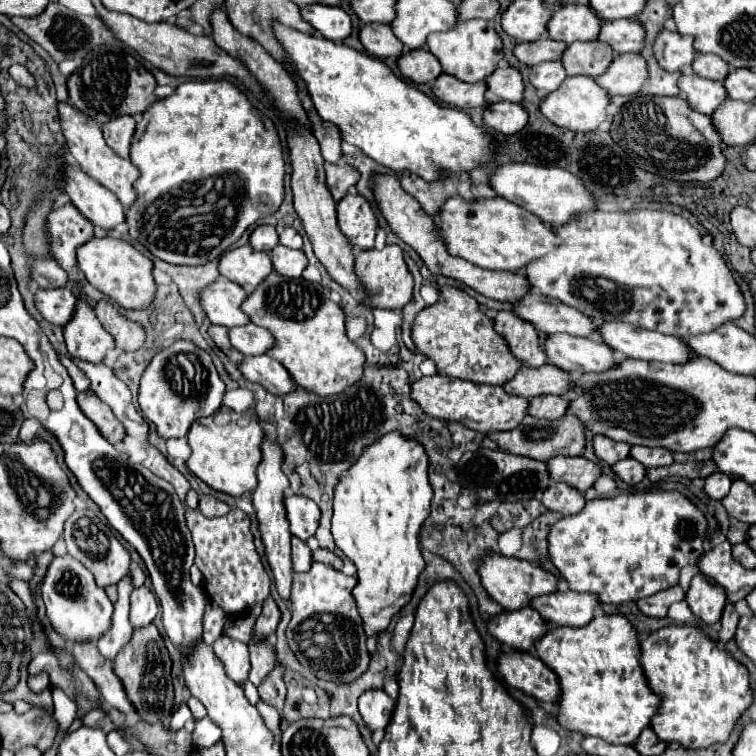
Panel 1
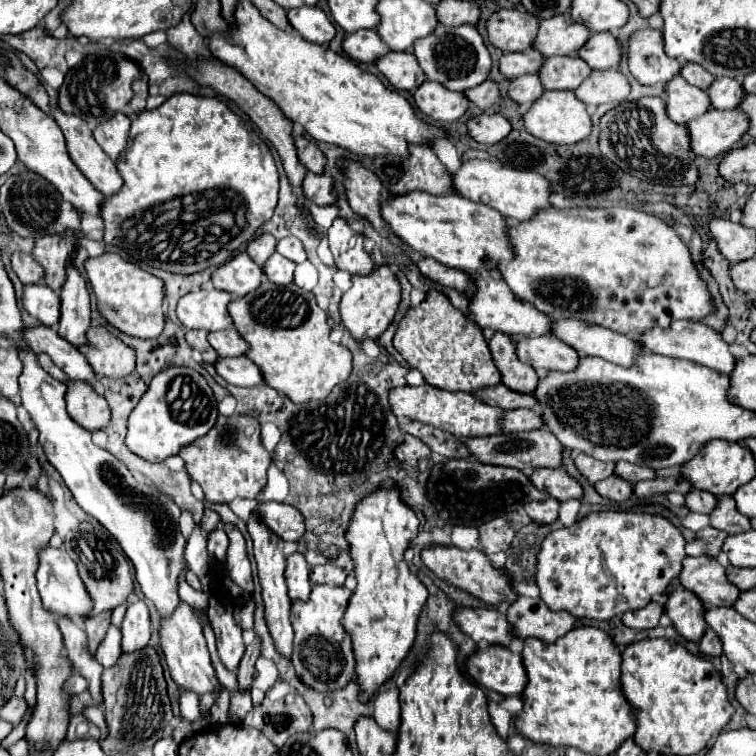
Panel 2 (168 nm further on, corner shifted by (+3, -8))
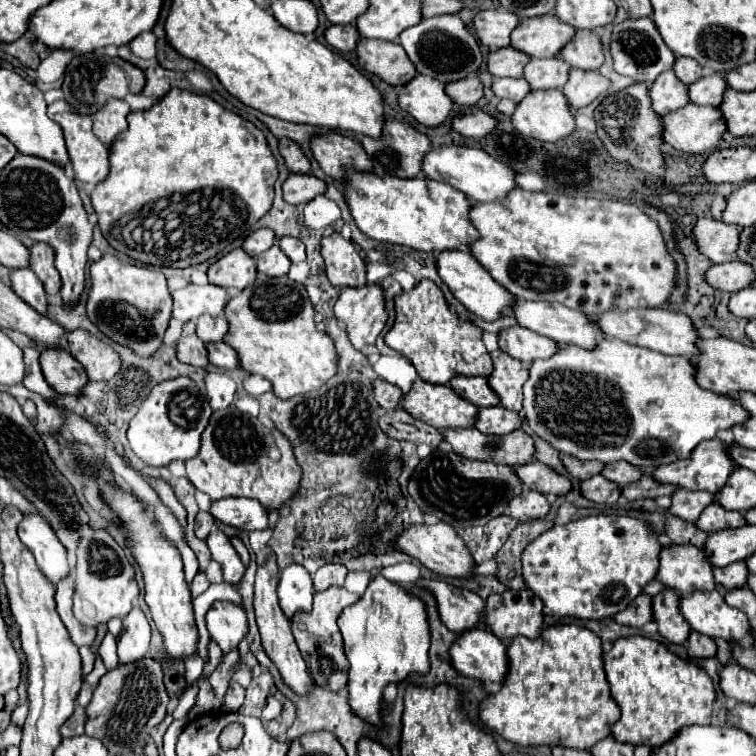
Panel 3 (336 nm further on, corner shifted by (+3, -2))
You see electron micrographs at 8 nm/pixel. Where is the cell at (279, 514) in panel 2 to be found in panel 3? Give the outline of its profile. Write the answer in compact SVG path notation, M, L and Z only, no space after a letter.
M230 497L230 499L212 501L210 515L216 521L242 531L268 529L268 511L256 499Z

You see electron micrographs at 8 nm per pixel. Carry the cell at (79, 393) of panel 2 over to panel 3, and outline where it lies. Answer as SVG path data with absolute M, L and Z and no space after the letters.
M44 349L40 367L48 385L60 395L76 395L88 383L82 365L66 349Z

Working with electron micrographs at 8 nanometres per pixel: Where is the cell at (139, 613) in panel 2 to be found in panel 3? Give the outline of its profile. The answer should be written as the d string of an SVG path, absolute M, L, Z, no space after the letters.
M134 607L122 619L122 633L118 637L118 661L126 665L128 661L140 661L148 653L150 625L140 607Z

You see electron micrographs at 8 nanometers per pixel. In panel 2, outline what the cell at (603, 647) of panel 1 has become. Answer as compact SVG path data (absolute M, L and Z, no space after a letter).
M576 627L554 643L526 639L522 651L528 673L524 709L516 729L534 743L576 747L590 755L610 755L636 731L634 707L622 695L622 655L614 639L598 627Z

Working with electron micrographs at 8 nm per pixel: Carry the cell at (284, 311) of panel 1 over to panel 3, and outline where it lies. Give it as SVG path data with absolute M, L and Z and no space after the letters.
M258 273L252 285L226 303L224 313L230 325L224 343L238 353L240 367L268 379L274 395L280 399L310 393L334 377L336 349L332 339L318 331L314 307L308 301L304 285L288 277L274 279Z

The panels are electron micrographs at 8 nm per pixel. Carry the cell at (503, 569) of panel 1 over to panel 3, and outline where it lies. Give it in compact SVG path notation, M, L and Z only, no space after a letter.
M436 523L436 525L412 525L404 529L396 539L394 539L394 549L418 559L426 569L444 575L444 577L470 577L472 575L472 555L468 547L462 543L462 539L456 535L454 527L446 523Z

